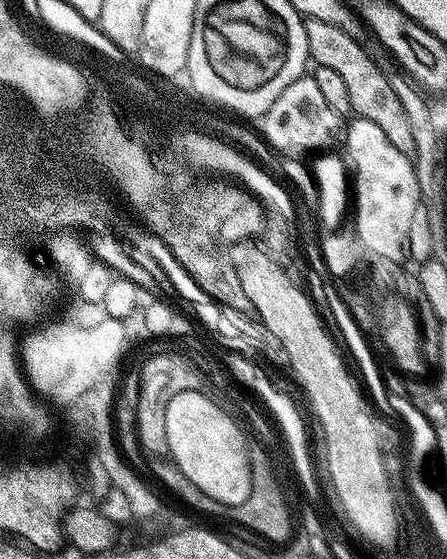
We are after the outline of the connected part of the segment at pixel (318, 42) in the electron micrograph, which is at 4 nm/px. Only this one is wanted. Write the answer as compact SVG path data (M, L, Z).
M313 19L305 20L307 30L307 46L309 58L314 65L322 64L331 70L336 70L343 77L343 83L347 85L347 94L351 97L353 112L360 119L367 122L375 122L379 130L383 130L384 136L403 155L413 158L416 154L414 135L411 134L410 123L407 120L407 112L399 102L399 96L391 88L388 82L386 69L381 69L371 57L365 53L365 44L360 40L351 38L343 30L339 30L330 23Z

